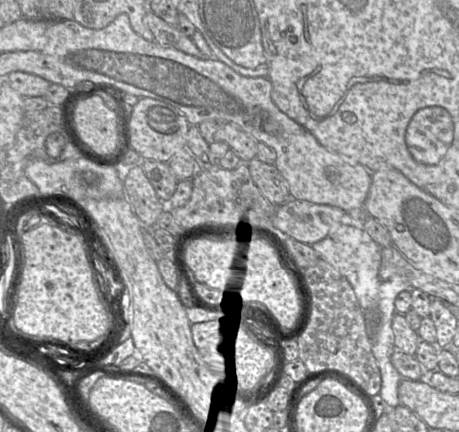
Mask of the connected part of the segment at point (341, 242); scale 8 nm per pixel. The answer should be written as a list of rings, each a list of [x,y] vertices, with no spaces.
[[[343,224],[326,238],[311,246],[322,260],[340,272],[351,284],[359,304],[365,311],[370,326],[372,326],[372,352],[380,369],[382,382],[379,395],[389,407],[399,406],[398,389],[402,377],[391,362],[391,356],[395,349],[392,330],[392,320],[396,314],[395,299],[400,292],[411,292],[416,288],[399,275],[393,275],[386,281],[380,279],[379,268],[382,262],[382,248],[359,224]]]

